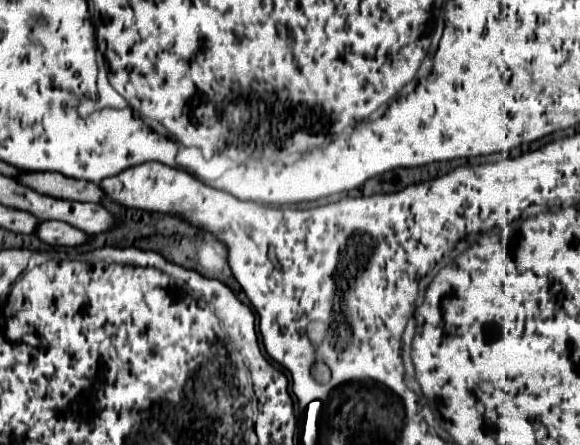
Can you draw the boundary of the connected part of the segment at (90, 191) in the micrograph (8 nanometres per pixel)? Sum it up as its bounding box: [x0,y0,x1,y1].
[18,173,106,203]

